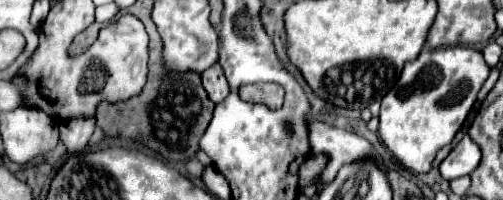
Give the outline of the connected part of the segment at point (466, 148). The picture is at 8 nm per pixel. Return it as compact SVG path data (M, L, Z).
M465 135L453 149L451 153L441 161L439 173L443 179L451 181L463 175L469 175L477 169L481 161L481 149Z

